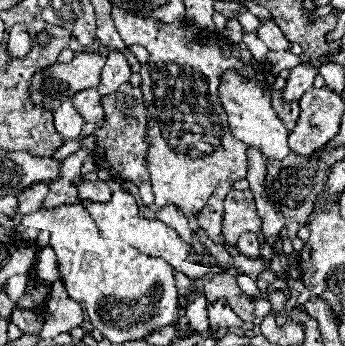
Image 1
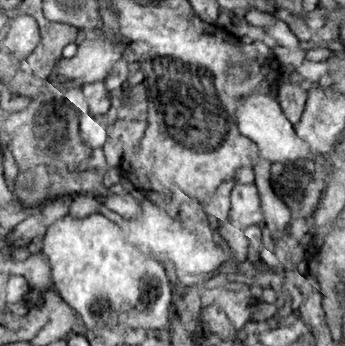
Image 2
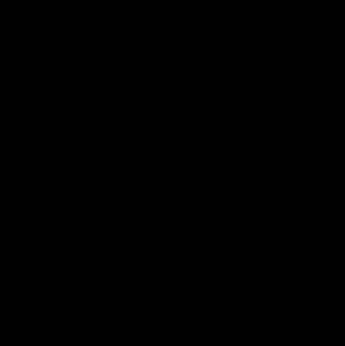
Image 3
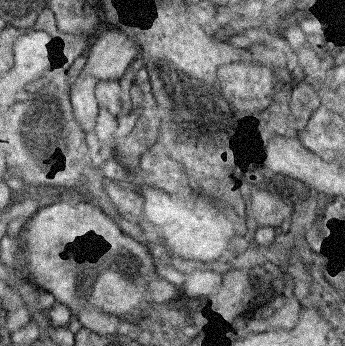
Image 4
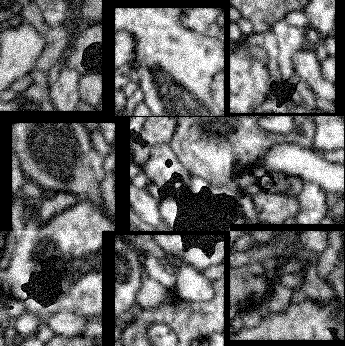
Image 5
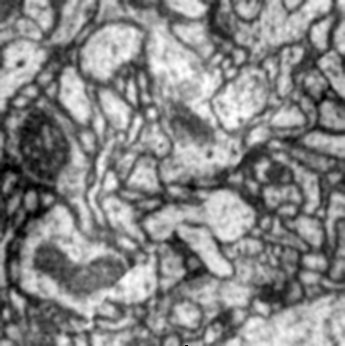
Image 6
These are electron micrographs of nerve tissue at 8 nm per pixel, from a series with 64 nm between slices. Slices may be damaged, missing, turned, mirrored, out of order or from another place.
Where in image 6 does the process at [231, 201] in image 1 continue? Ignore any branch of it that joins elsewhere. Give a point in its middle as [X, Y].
[272, 197]

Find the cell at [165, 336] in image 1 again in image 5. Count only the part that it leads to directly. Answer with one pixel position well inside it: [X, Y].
[67, 324]

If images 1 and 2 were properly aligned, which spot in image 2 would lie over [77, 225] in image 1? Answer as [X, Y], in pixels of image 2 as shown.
[101, 238]

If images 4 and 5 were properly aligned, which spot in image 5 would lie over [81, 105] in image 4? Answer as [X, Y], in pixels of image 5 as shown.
[62, 103]

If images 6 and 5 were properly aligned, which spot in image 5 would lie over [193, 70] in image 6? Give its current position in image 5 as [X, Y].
[192, 57]

